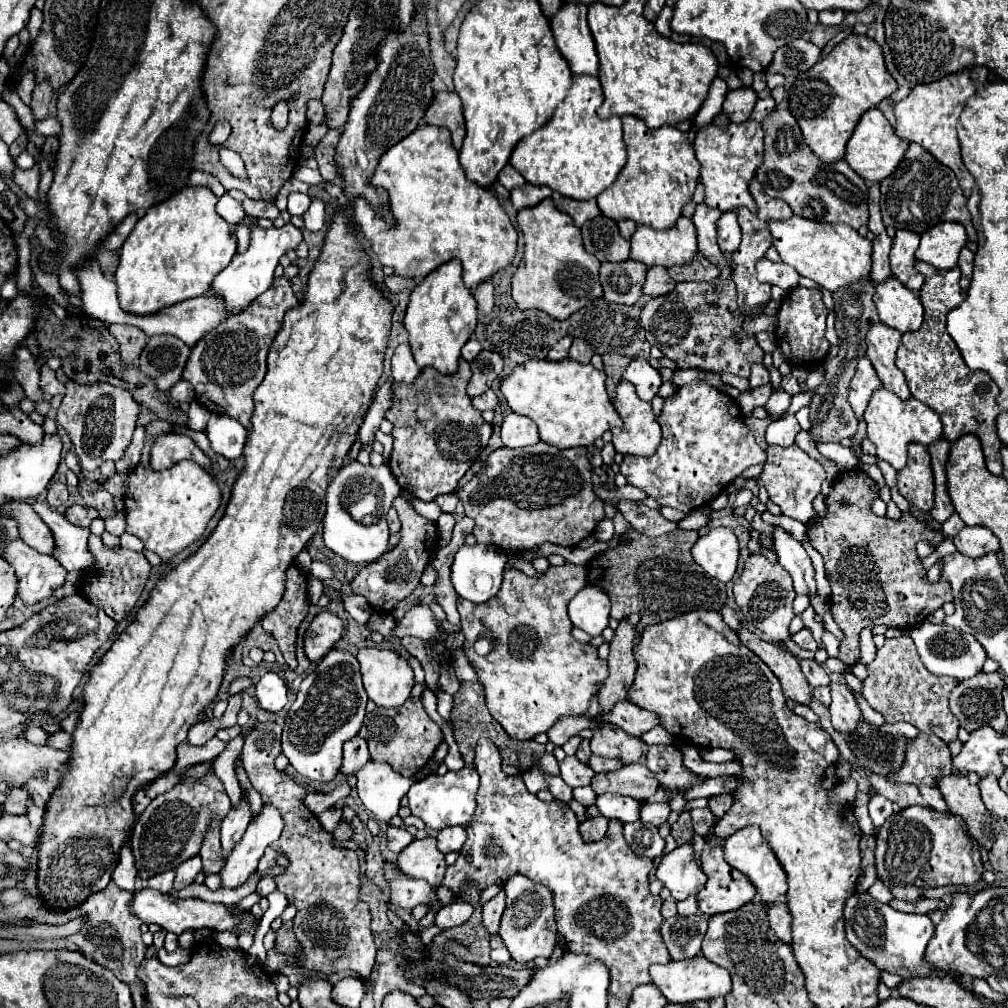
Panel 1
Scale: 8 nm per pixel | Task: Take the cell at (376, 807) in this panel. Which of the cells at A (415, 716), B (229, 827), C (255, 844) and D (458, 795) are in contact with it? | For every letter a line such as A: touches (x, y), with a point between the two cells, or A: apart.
A: touches (392, 768)
B: apart
C: apart
D: touches (410, 786)

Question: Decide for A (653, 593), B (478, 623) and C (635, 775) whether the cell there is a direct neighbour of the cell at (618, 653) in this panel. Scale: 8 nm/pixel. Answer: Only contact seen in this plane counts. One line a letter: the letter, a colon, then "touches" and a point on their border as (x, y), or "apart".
A: touches (633, 638)
B: touches (606, 679)
C: apart

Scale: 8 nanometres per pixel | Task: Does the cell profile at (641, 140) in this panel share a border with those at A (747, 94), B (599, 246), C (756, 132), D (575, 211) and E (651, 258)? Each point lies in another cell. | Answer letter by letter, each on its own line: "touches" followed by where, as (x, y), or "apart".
A: apart
B: touches (608, 217)
C: touches (697, 159)
D: touches (597, 205)
E: touches (660, 229)

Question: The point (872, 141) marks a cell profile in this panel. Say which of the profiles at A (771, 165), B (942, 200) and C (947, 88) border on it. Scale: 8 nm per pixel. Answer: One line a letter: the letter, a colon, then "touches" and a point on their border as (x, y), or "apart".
A: touches (855, 171)
B: touches (898, 165)
C: touches (900, 137)

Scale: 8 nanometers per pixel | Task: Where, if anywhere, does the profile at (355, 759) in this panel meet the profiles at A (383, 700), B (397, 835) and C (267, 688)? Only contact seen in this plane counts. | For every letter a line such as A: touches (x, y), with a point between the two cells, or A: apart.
A: apart
B: apart
C: apart

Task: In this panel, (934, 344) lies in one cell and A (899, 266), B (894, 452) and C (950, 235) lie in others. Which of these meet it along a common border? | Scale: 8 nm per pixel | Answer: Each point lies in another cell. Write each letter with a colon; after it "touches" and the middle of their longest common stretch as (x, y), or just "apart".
A: touches (921, 273)
B: touches (933, 409)
C: touches (935, 266)

